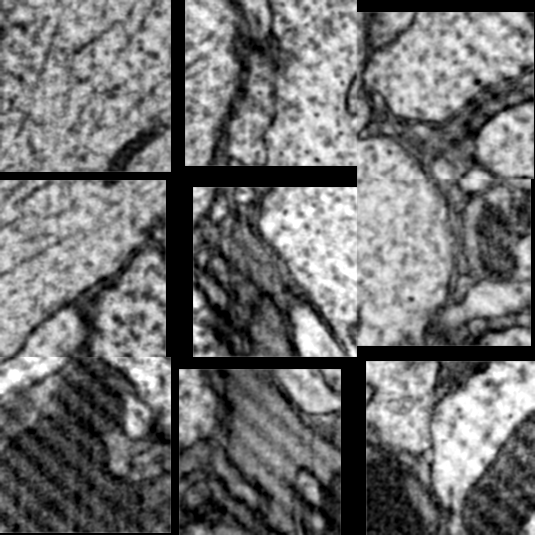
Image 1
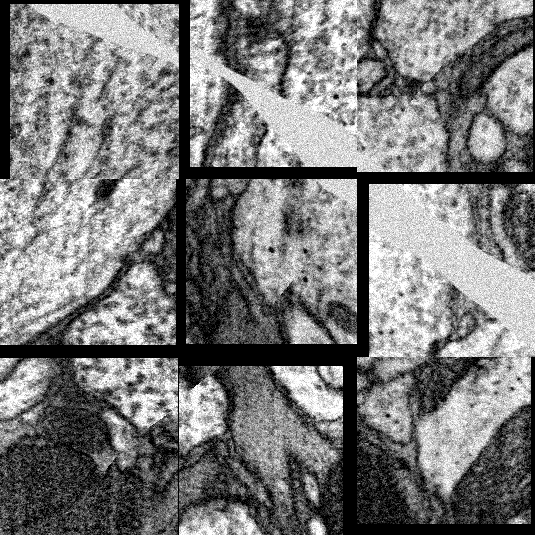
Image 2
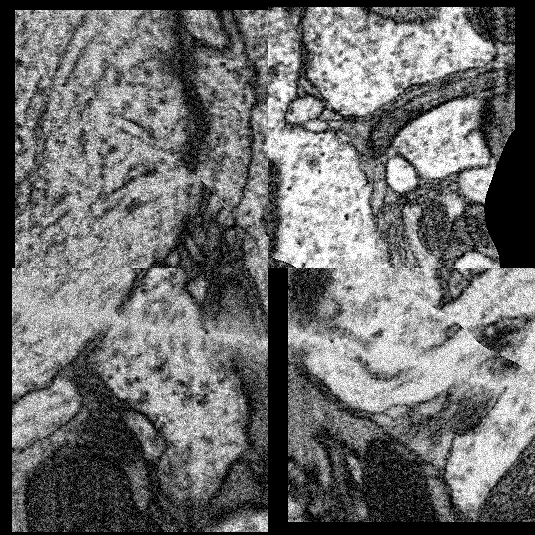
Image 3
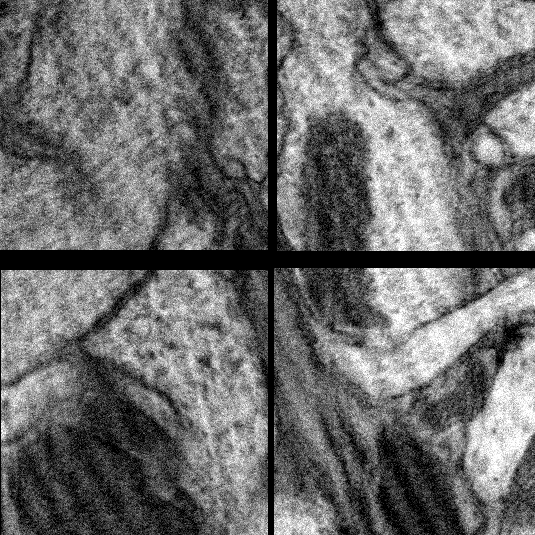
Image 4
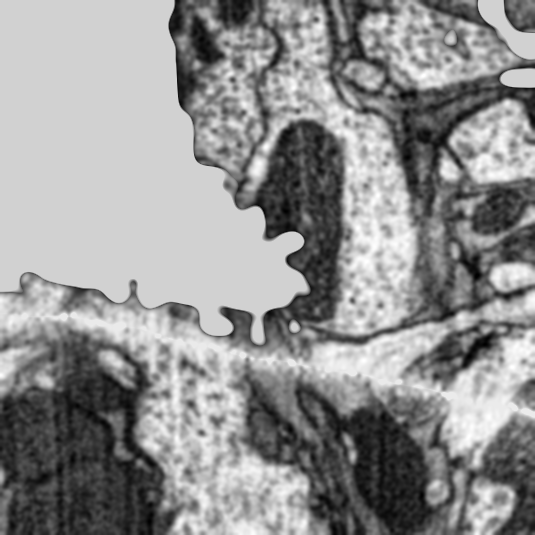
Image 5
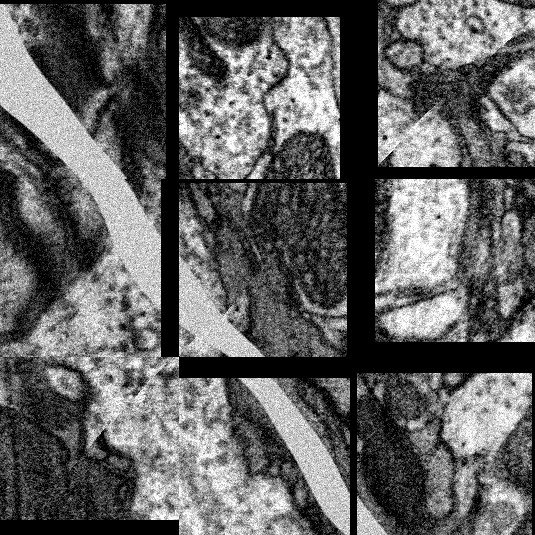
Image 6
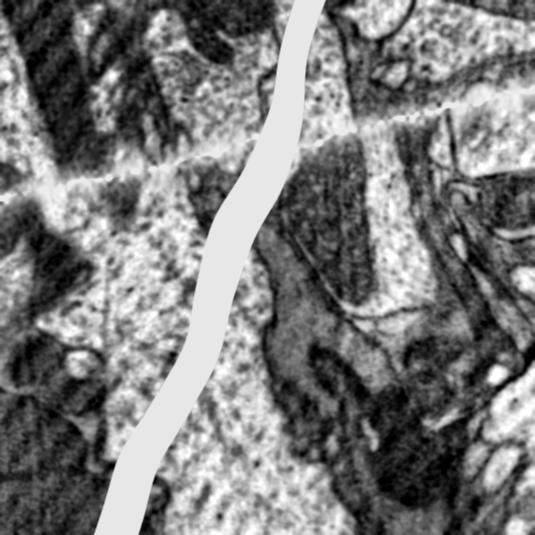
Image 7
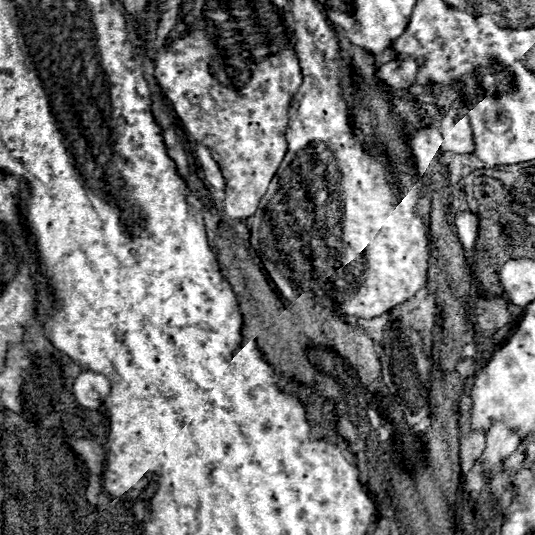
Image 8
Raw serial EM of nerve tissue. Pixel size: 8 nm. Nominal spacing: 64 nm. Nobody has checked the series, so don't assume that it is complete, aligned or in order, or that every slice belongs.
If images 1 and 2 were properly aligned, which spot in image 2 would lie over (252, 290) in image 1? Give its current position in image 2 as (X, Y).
(224, 303)

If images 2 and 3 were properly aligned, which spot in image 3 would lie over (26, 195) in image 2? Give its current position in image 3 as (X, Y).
(52, 219)

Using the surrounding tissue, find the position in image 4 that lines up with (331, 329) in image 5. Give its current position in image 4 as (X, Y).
(368, 330)

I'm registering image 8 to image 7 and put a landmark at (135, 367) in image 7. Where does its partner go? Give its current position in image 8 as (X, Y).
(145, 400)

